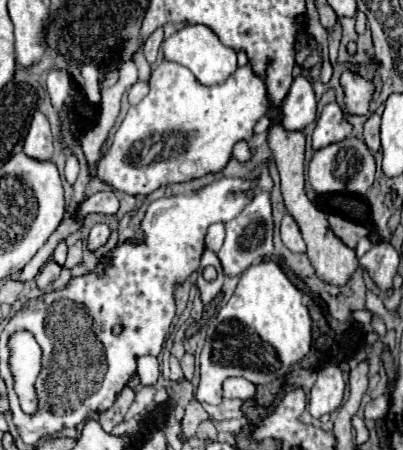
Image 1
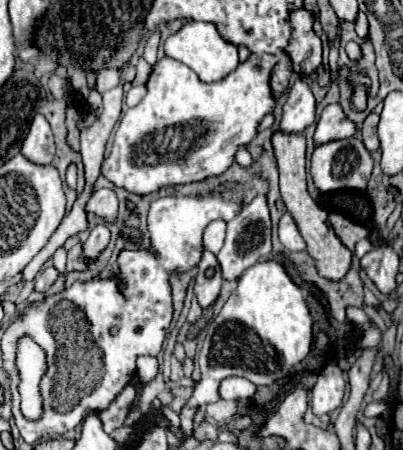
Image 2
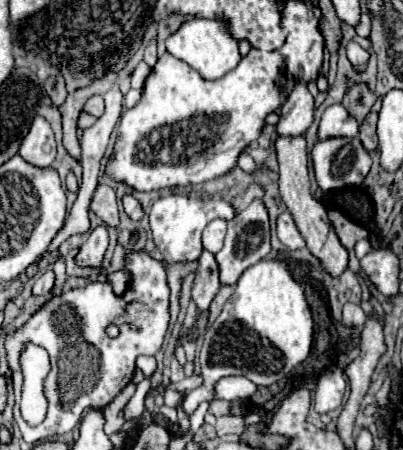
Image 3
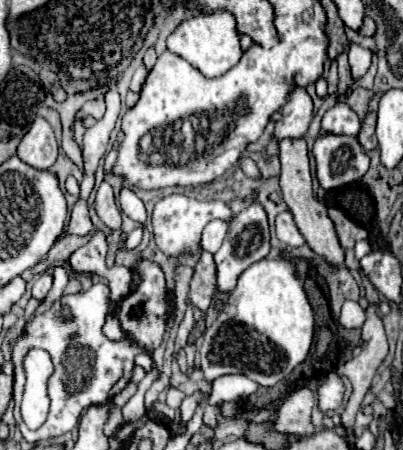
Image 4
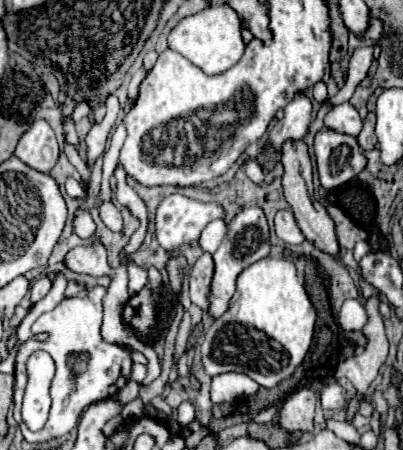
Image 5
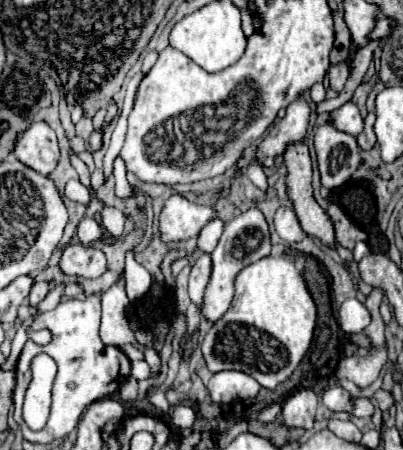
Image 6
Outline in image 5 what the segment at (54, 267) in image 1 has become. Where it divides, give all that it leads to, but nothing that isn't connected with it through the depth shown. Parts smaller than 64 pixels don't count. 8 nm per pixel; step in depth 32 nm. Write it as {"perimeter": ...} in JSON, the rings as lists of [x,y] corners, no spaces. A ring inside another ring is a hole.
{"perimeter":[[[48,276],[38,278],[38,280],[34,282],[32,290],[30,290],[30,300],[32,300],[32,302],[40,302],[40,300],[48,294],[48,290],[50,290],[50,288],[52,288],[52,280],[50,280]]]}

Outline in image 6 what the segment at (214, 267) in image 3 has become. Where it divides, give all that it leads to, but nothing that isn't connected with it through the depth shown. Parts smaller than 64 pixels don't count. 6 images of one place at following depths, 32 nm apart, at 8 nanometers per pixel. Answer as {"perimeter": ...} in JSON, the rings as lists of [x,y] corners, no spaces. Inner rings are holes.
{"perimeter":[[[202,254],[190,272],[190,296],[196,306],[204,304],[204,290],[210,280],[210,272],[212,272],[212,258],[210,254]]]}

